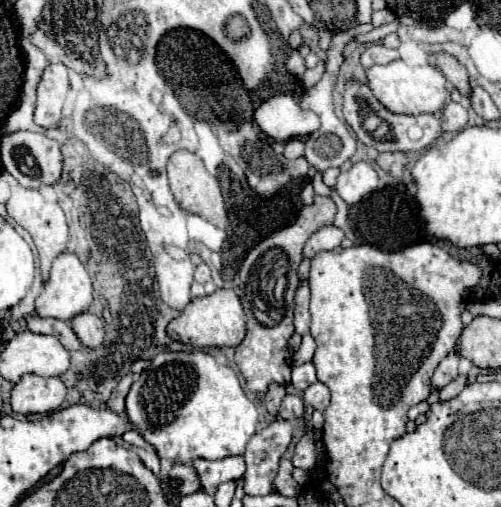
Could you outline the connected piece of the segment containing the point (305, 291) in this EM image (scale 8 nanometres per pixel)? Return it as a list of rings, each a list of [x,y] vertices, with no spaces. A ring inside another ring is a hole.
[[[301,280],[295,292],[295,330],[299,334],[309,332],[309,280]]]

